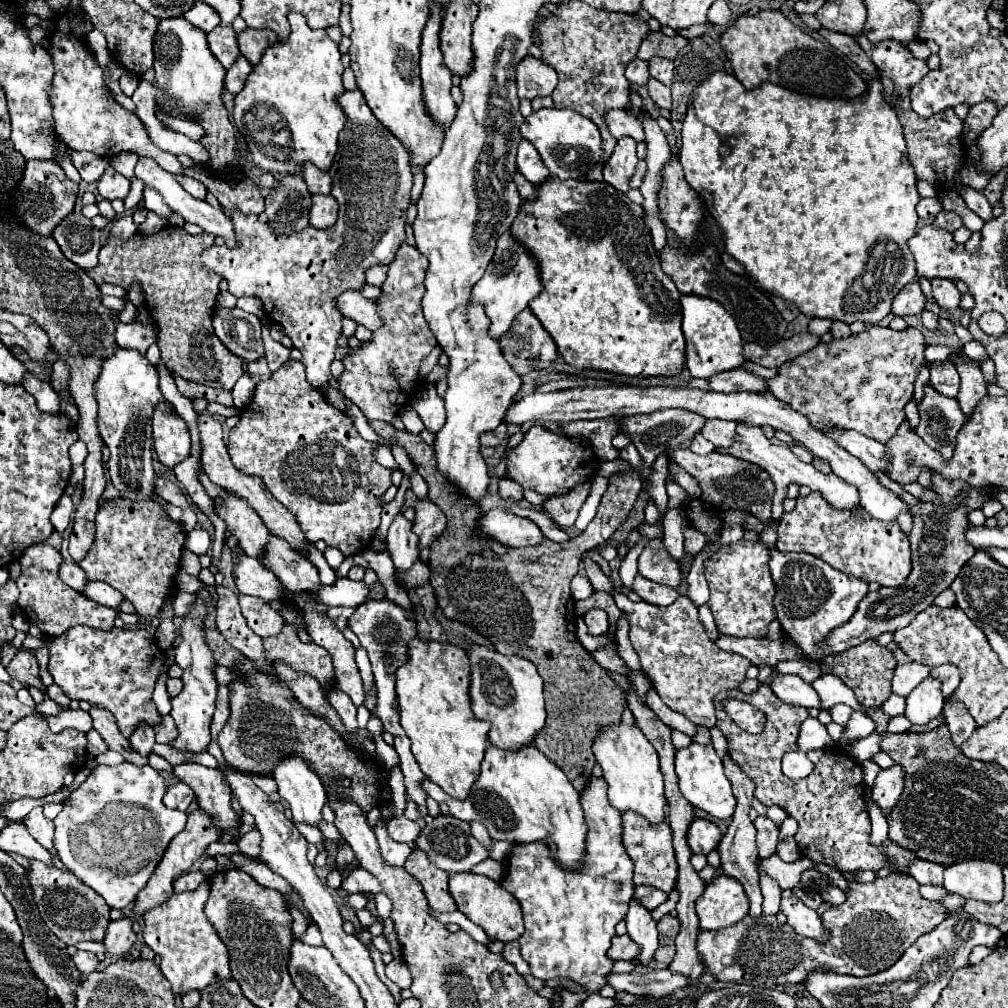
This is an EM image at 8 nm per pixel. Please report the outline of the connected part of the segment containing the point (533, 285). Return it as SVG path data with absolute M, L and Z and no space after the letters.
M507 231L497 241L497 249L493 255L493 261L489 263L489 269L485 275L475 283L471 303L483 305L485 315L491 319L489 335L493 339L499 339L505 335L513 323L513 319L529 305L531 299L535 299L541 293L543 285L539 281L539 271L535 259L513 239L513 235Z

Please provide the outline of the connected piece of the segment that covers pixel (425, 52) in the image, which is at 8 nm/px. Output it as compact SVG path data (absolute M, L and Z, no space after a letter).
M431 7L431 19L421 39L421 85L423 101L429 117L439 127L449 127L455 117L455 101L451 99L451 71L443 63L439 49L441 15L439 7Z

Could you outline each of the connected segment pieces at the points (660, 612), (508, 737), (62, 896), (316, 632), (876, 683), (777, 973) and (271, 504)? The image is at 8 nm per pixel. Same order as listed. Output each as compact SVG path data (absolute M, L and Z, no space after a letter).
M613 591L613 597L617 607L627 615L631 625L631 645L663 703L695 725L707 729L715 727L715 697L721 691L739 689L739 685L747 679L745 673L751 667L749 661L737 653L725 653L715 645L715 641L711 641L699 621L697 607L687 597L679 597L669 607L657 607L645 601L633 603L619 591Z
M465 639L465 647L471 663L471 709L475 717L491 723L489 741L501 749L519 749L531 745L537 731L545 725L545 701L543 701L543 679L535 665L523 657L505 657L495 649L471 643Z
M31 861L31 869L27 871L35 905L47 927L67 945L77 945L81 941L103 941L105 929L109 925L109 905L99 893L93 893L83 881L73 877L71 873L63 873L57 867L45 865L41 861Z
M307 605L303 611L303 617L307 621L307 633L311 635L311 639L325 647L333 659L335 665L335 679L337 679L337 687L341 691L345 691L351 701L359 707L365 701L363 695L363 683L361 683L361 675L355 663L355 649L353 645L341 635L341 631L333 625L333 621L329 621L329 617L325 615L325 607L319 605Z
M865 641L865 643L853 647L849 651L845 651L845 653L829 655L821 663L823 673L835 673L837 677L841 677L855 691L859 703L863 703L867 709L871 709L871 719L877 723L877 733L885 731L889 715L873 713L873 709L877 709L891 695L891 677L893 677L895 667L897 667L897 661L895 661L893 653L889 649L885 649L885 647L879 647L875 641Z
M893 873L873 883L851 881L843 905L831 905L823 913L823 925L829 941L813 941L801 937L791 925L779 925L773 915L751 919L749 915L727 929L701 931L697 937L697 953L707 973L717 977L717 983L757 983L783 985L805 981L813 969L831 973L867 977L889 969L929 929L935 929L945 919L945 909L927 901L919 893L919 883L905 875Z
M201 413L197 415L197 427L201 433L201 463L203 463L203 471L207 473L207 477L219 485L221 489L227 489L235 495L241 495L249 501L249 505L259 513L259 517L263 519L263 523L267 525L267 529L273 535L279 535L283 539L287 539L295 549L299 549L303 553L303 543L305 543L305 535L299 529L299 523L295 521L295 517L269 493L269 489L265 489L265 483L261 481L261 477L253 477L247 473L241 473L241 469L237 469L227 453L227 447L223 443L223 431L221 431L221 423L217 417L209 415L209 413Z

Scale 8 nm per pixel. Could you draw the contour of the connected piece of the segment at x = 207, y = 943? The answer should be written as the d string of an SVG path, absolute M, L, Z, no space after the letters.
M209 883L195 891L175 893L155 911L143 915L143 939L161 957L161 971L173 987L175 995L183 995L191 989L203 989L219 979L231 979L229 955L223 941L217 937L213 925L203 913L203 905L209 897Z

